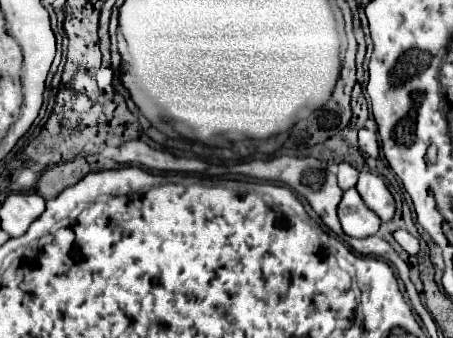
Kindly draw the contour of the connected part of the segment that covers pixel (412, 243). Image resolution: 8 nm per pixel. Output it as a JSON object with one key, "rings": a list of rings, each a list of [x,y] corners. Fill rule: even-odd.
{"rings":[[[400,228],[394,232],[394,240],[408,252],[408,254],[416,254],[418,252],[418,238],[414,238],[408,230]]]}

